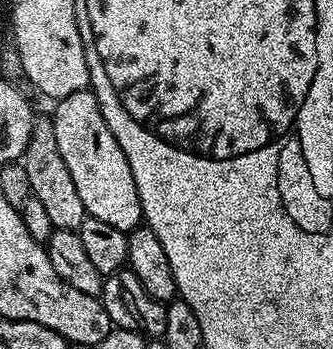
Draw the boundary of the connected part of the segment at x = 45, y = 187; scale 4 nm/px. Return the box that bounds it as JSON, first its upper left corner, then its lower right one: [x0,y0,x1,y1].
[23,114,87,231]

